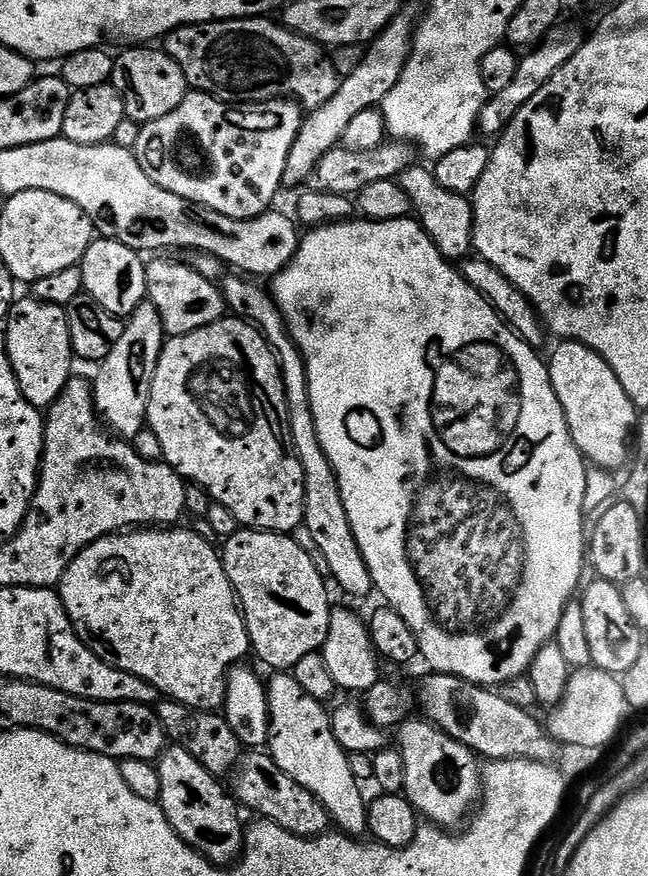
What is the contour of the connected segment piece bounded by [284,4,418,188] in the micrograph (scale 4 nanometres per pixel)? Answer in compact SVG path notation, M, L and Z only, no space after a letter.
M410 4L405 5L399 15L379 33L376 39L371 41L371 44L365 49L367 52L364 60L348 76L346 74L341 79L338 90L331 98L318 108L309 111L301 121L298 138L291 147L284 171L284 183L287 187L296 186L307 177L309 179L315 173L317 162L330 149L341 143L345 128L350 124L351 119L362 110L377 107L383 103L390 90L397 85L414 39L418 12L415 12L411 6Z

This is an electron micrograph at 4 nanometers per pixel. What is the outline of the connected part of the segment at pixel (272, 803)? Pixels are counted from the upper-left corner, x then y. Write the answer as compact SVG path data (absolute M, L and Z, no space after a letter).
M245 751L230 773L231 780L230 788L235 799L245 809L247 809L246 807L253 808L258 814L257 817L270 820L272 823L282 826L282 830L295 836L311 838L325 835L329 831L330 817L324 809L324 804L318 802L318 798L314 794L310 794L310 790L306 790L298 782L294 782L294 778L290 778L290 774L286 774L278 767L267 751Z

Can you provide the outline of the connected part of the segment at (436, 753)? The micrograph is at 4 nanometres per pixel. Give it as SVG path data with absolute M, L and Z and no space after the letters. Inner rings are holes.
M409 718L398 728L398 747L406 766L403 795L425 821L445 830L455 829L455 824L463 825L473 815L482 799L481 761L475 752L450 738L431 720L416 719Z

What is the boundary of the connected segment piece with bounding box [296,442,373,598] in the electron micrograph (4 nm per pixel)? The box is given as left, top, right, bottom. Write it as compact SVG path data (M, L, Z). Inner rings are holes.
M309 442L297 445L297 456L303 466L304 476L304 528L307 529L315 546L318 548L325 564L327 573L336 580L337 584L348 594L358 598L373 591L372 576L369 574L361 552L358 550L356 539L343 502L340 488L337 486L336 475L332 464L326 458L320 444Z

